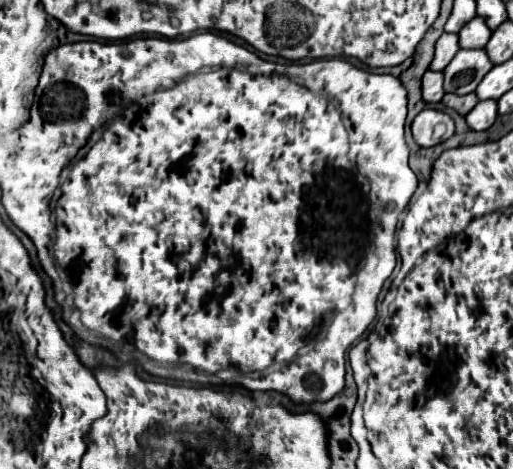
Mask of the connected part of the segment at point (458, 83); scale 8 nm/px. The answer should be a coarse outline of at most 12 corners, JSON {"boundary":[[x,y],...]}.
{"boundary":[[459,49],[443,69],[445,93],[473,93],[493,65],[483,49]]}

